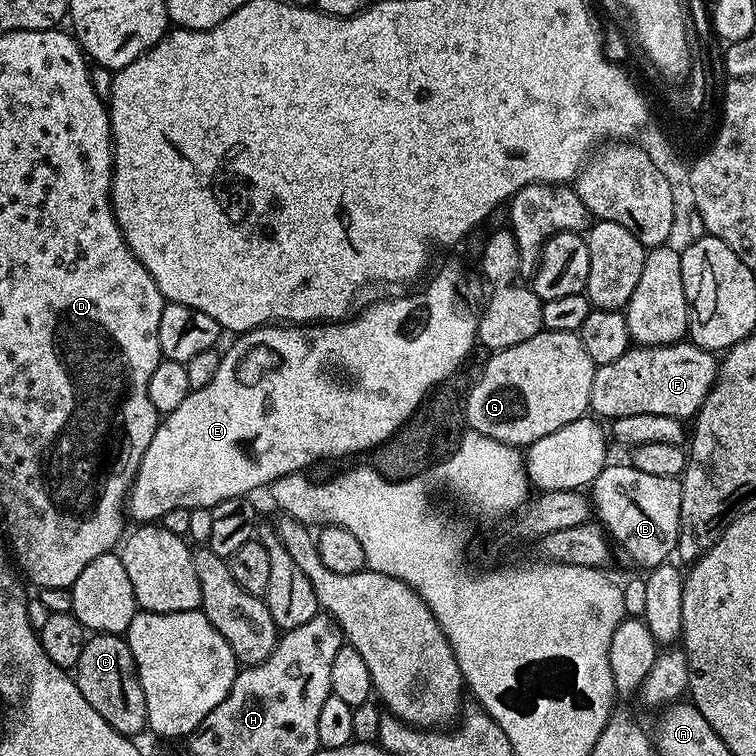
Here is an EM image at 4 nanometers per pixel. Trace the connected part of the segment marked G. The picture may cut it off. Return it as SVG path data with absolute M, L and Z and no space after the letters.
M542 330L534 338L526 338L526 342L518 342L518 346L501 348L489 356L492 357L485 362L476 385L468 396L466 392L466 424L471 431L503 444L527 446L546 438L546 434L554 434L554 430L562 430L566 422L574 422L589 411L590 386L598 366L586 354L586 346L582 346L577 333Z

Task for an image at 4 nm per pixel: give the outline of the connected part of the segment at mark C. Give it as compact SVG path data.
M101 632L87 637L82 646L82 655L74 669L74 679L82 698L106 718L106 722L116 732L121 732L123 736L136 738L140 731L148 728L148 715L146 714L146 694L142 690L142 682L138 678L138 670L134 662L134 654L130 650L127 639L123 635L111 632Z

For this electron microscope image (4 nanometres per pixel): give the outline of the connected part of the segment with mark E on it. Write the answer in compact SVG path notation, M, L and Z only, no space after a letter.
M448 264L428 284L424 292L424 300L380 300L369 306L365 312L356 317L345 318L339 322L317 322L299 326L285 326L280 322L265 324L262 328L252 328L243 333L229 349L223 350L218 374L206 386L193 388L186 402L178 406L178 410L167 413L157 423L154 438L150 438L150 446L146 446L146 454L142 454L142 462L138 466L138 474L132 483L132 490L126 501L126 512L136 522L156 522L170 510L187 508L210 510L218 502L226 502L226 498L238 498L252 494L255 488L270 486L278 478L291 472L304 472L311 464L319 460L332 460L335 456L352 456L355 452L368 452L380 447L385 440L392 437L401 426L416 412L420 403L440 384L468 355L472 347L477 347L476 331L480 325L481 305L476 304L476 292L472 289L472 280L456 264Z

